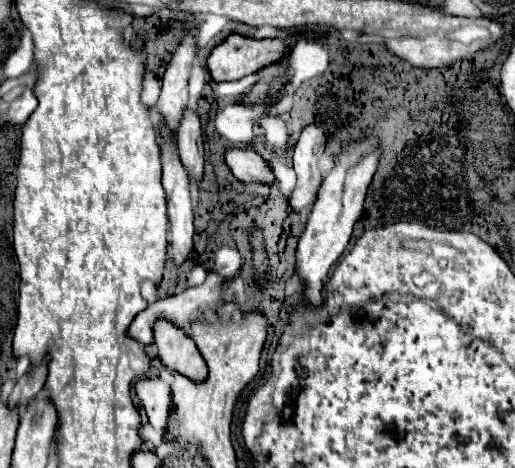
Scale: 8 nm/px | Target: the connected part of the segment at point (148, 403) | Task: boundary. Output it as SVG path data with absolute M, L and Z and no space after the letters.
M142 379L136 383L136 393L146 409L150 425L164 435L168 429L168 419L172 415L172 389L164 379Z

